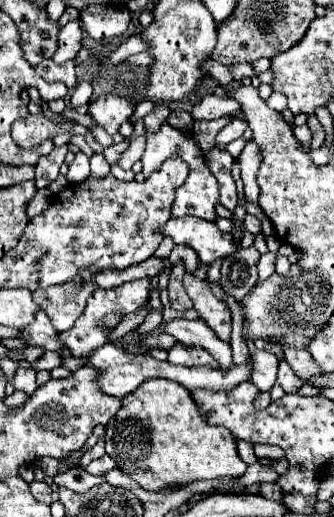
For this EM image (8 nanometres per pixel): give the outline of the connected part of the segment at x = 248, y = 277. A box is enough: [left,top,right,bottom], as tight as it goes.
[220,247,260,301]

